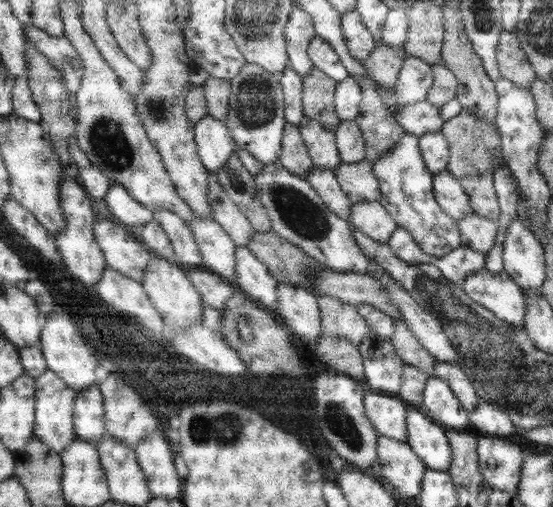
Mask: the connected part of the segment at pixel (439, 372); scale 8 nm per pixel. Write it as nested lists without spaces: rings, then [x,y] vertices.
[[[436,362],[434,376],[445,380],[455,397],[461,402],[463,409],[469,413],[475,411],[476,405],[480,402],[480,397],[475,393],[475,388],[467,375],[456,364]]]

